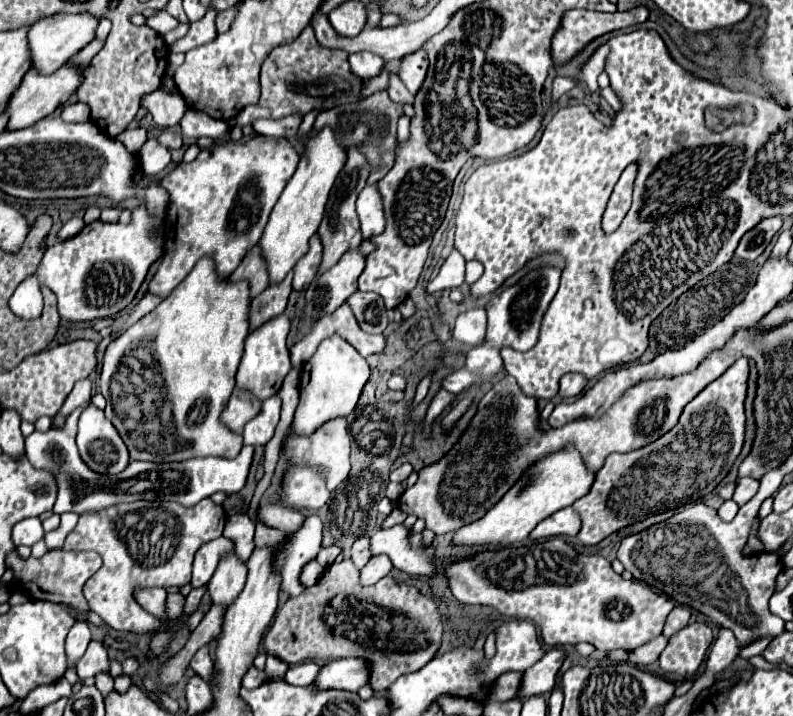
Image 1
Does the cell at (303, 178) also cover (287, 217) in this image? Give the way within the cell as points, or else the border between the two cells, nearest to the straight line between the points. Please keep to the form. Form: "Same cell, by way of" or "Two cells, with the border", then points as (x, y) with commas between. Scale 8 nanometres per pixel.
Same cell, by way of (292, 199)

